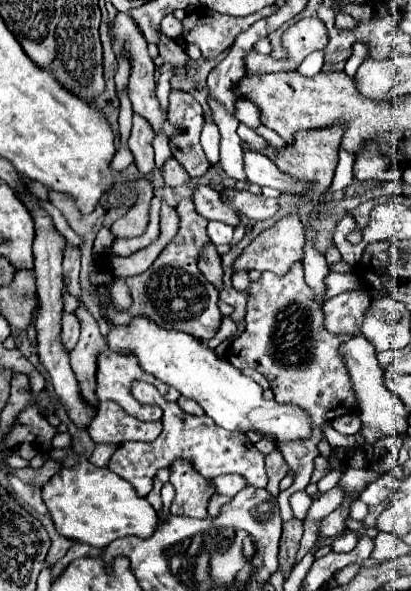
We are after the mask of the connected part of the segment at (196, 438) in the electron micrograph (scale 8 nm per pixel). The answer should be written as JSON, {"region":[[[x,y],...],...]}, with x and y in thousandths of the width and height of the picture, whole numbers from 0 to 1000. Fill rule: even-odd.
{"region":[[[328,645],[319,655],[324,655],[319,668],[328,675],[338,675],[338,682],[387,685],[397,692],[397,709],[392,709],[397,729],[377,746],[363,746],[363,750],[353,750],[353,746],[314,750],[309,746],[309,750],[290,753],[260,790],[270,797],[280,797],[290,807],[299,807],[304,814],[324,814],[324,824],[343,841],[358,841],[358,834],[367,831],[367,824],[372,824],[367,810],[377,807],[377,797],[387,790],[411,790],[416,780],[431,773],[455,773],[474,787],[474,794],[504,810],[523,810],[547,800],[582,800],[601,810],[601,821],[616,821],[616,824],[650,821],[655,807],[645,797],[645,770],[635,763],[625,763],[616,750],[606,756],[606,743],[596,733],[572,733],[572,729],[562,733],[552,726],[528,723],[513,706],[474,706],[474,702],[440,695],[426,682],[401,679],[387,668],[387,662],[353,645]]]}

